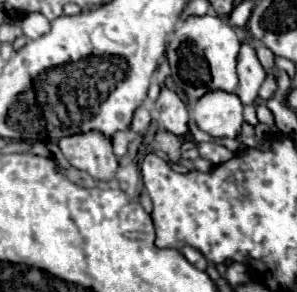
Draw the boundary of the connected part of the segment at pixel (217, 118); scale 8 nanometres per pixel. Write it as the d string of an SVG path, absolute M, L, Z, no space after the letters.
M206 92L194 104L192 118L210 136L236 138L242 126L242 102L232 92Z

